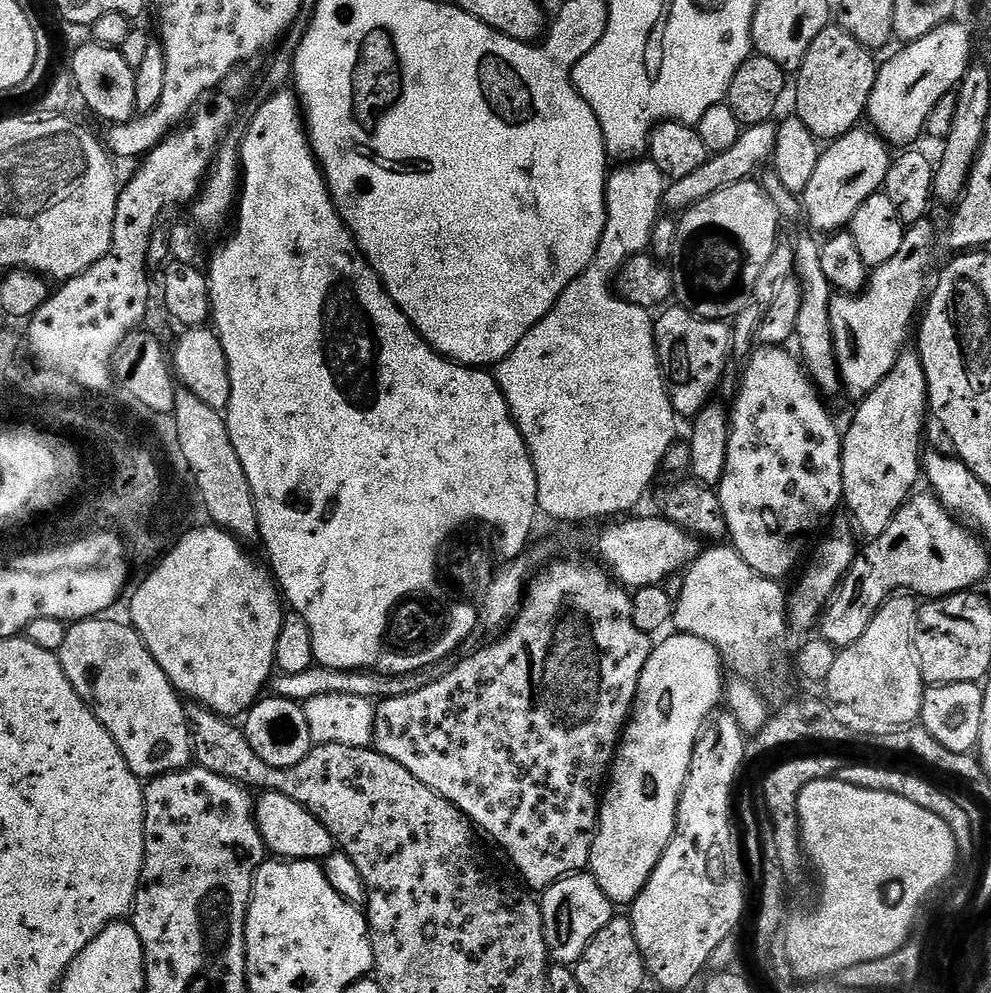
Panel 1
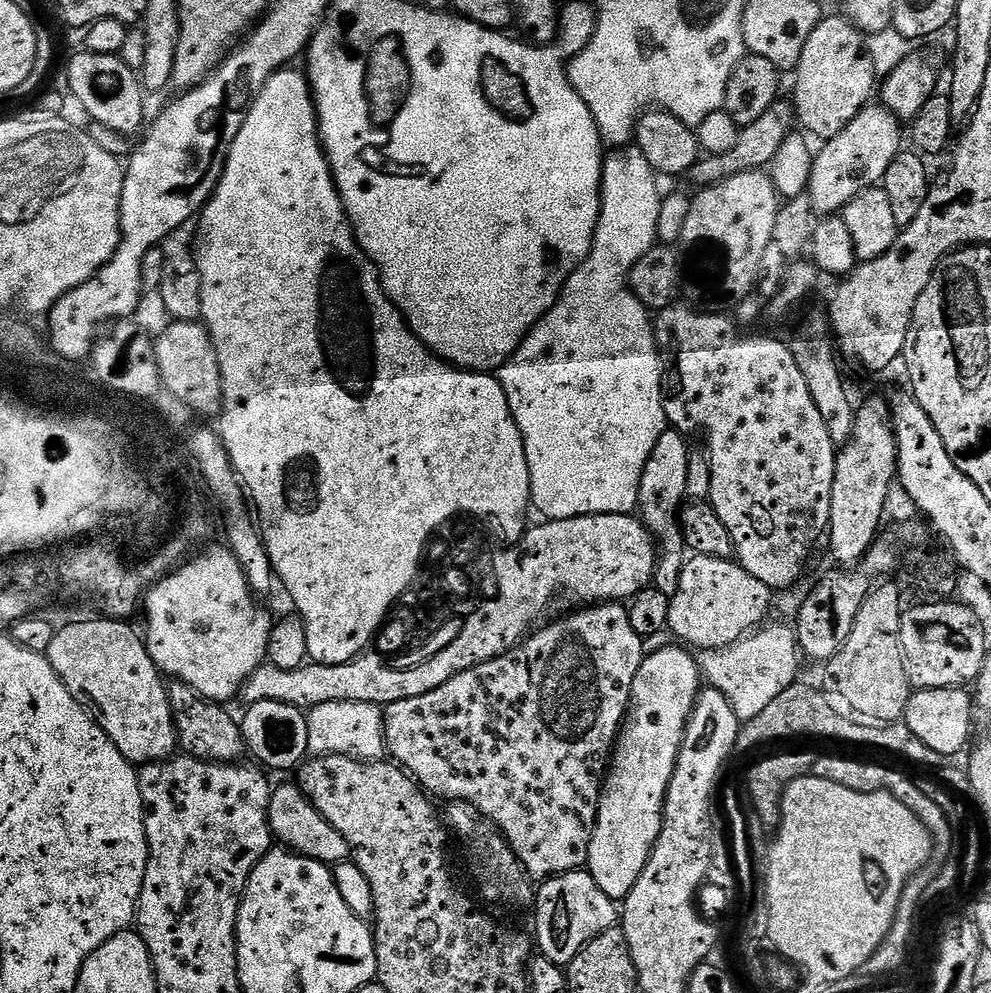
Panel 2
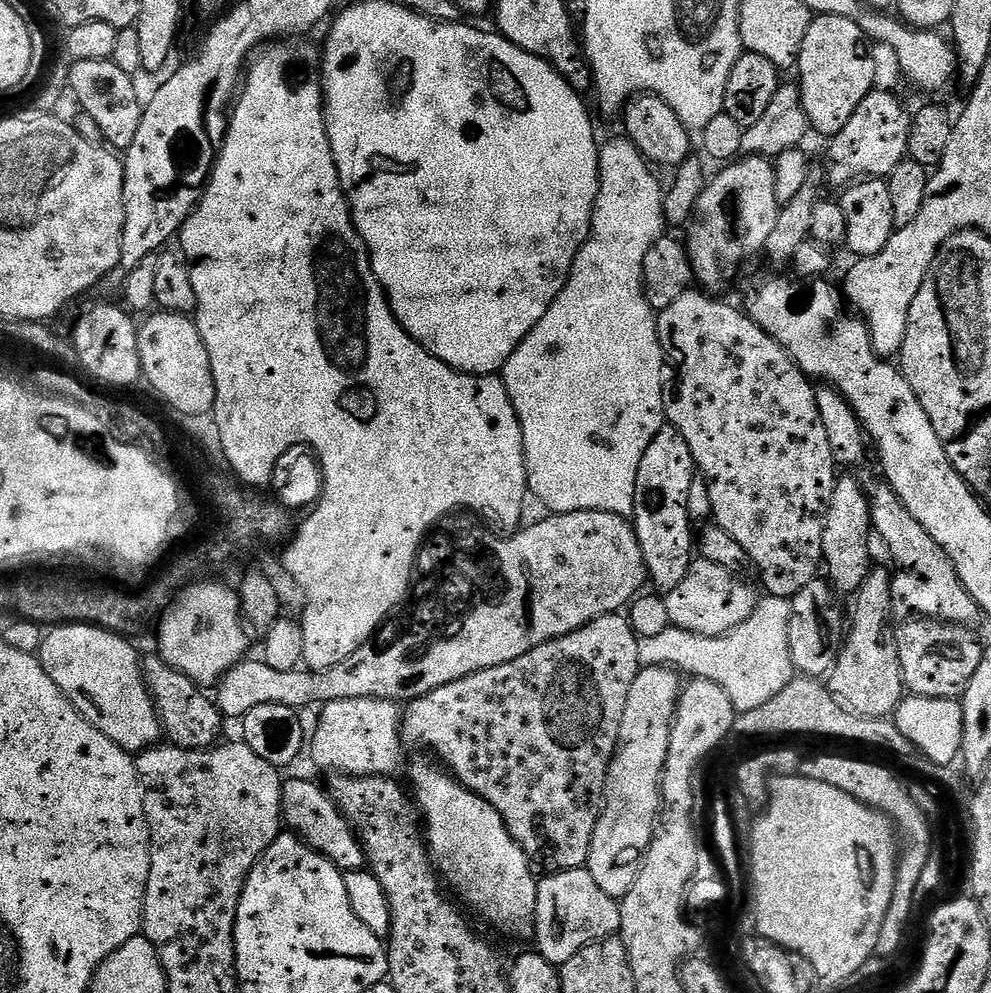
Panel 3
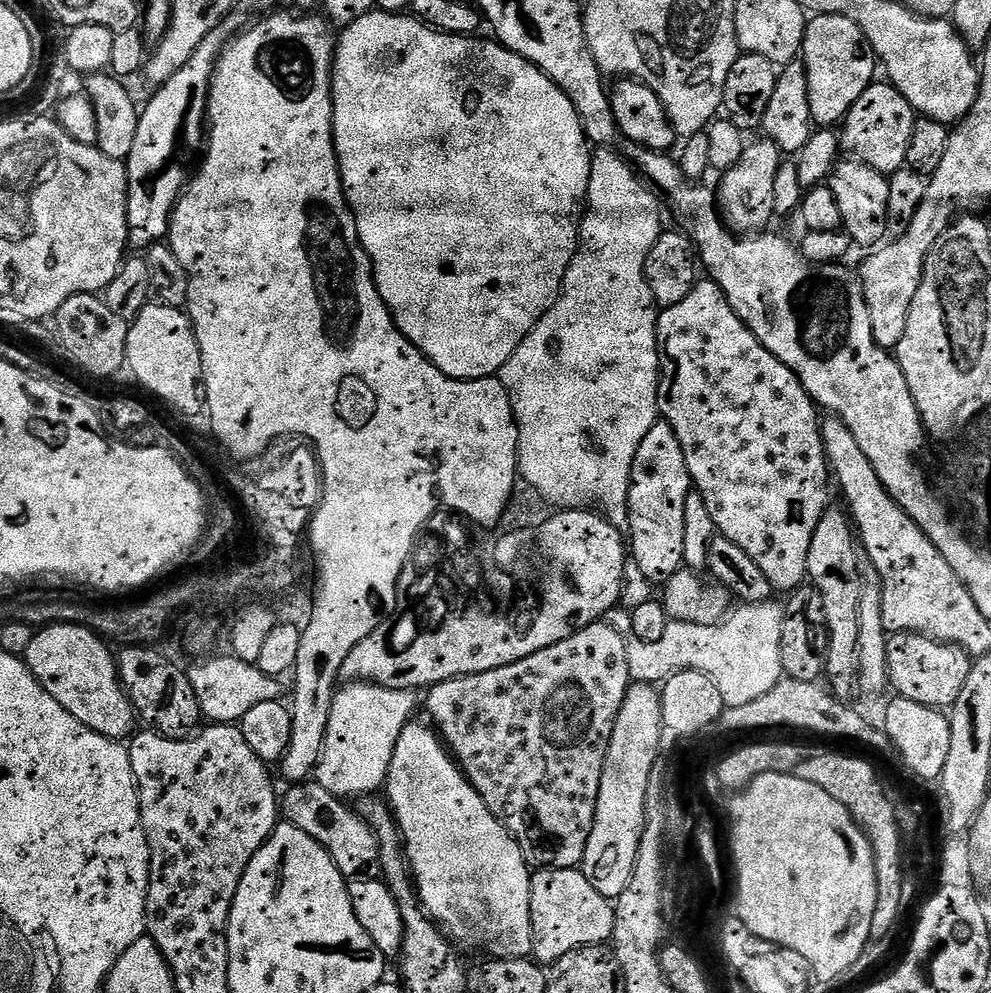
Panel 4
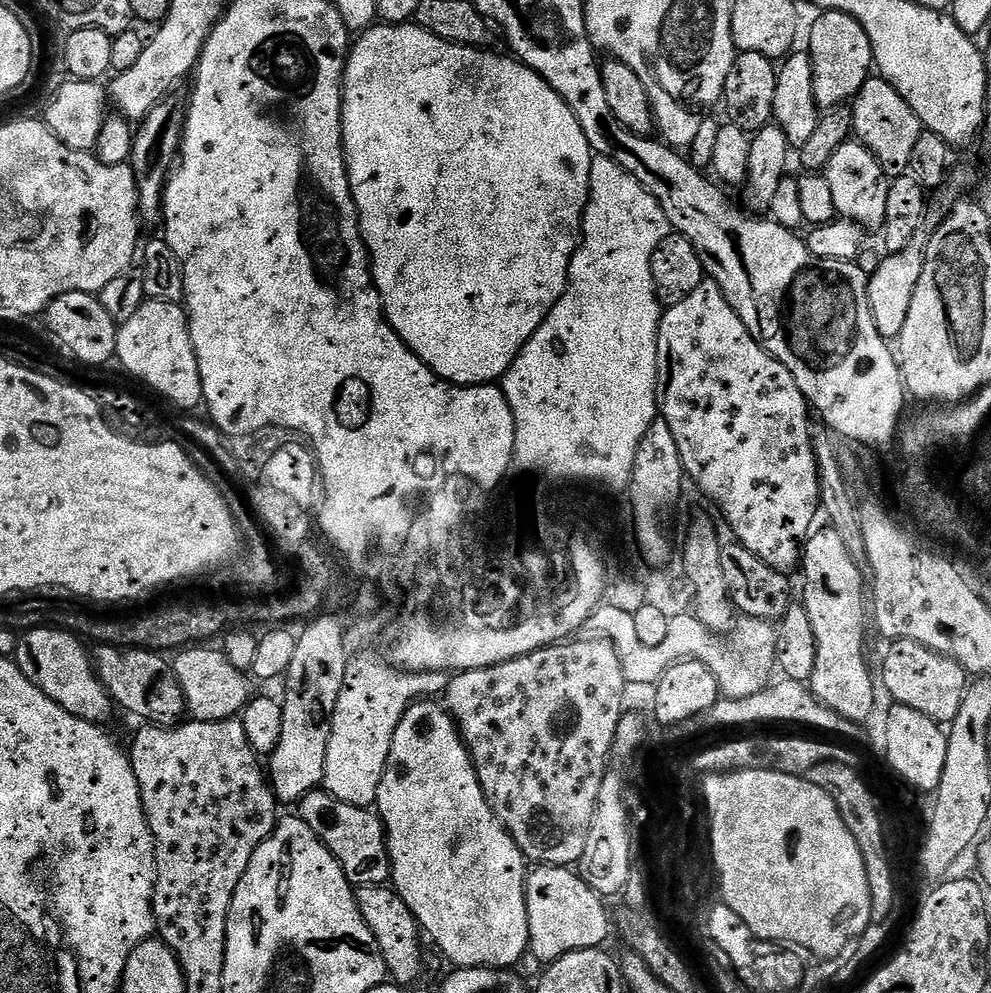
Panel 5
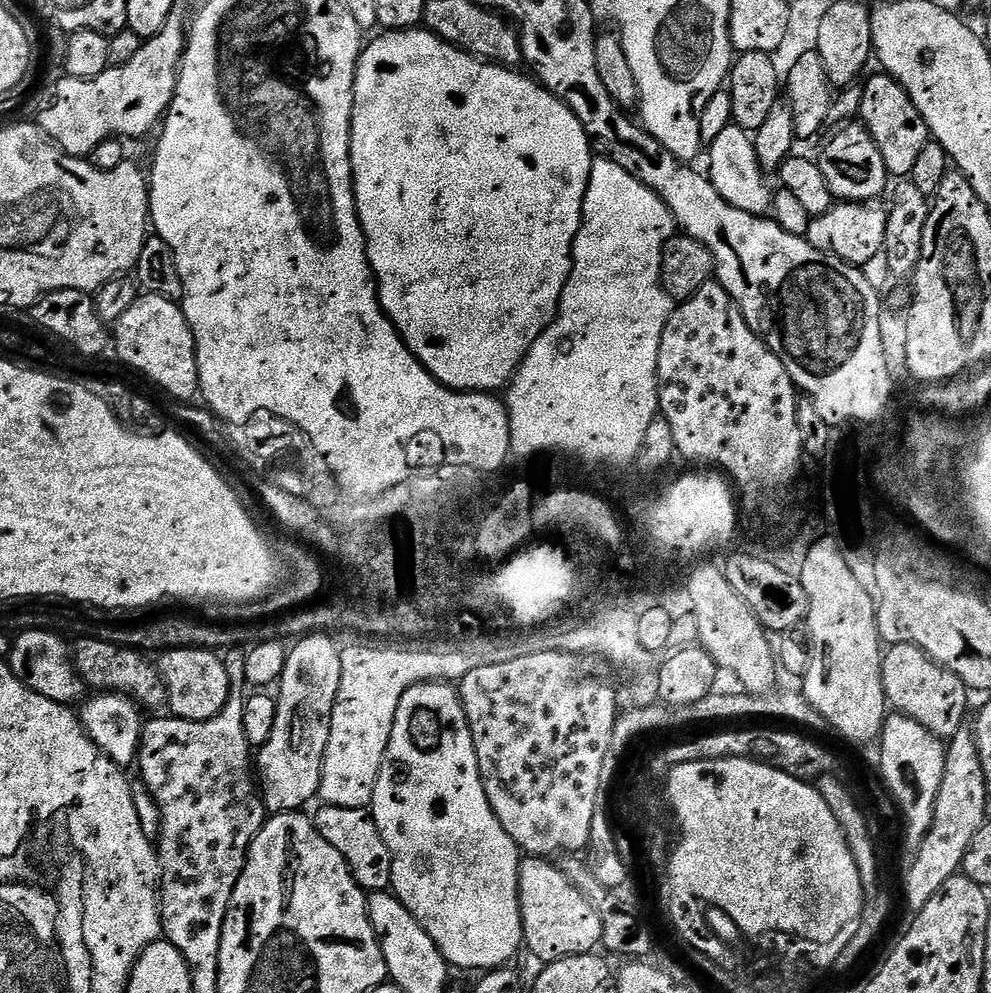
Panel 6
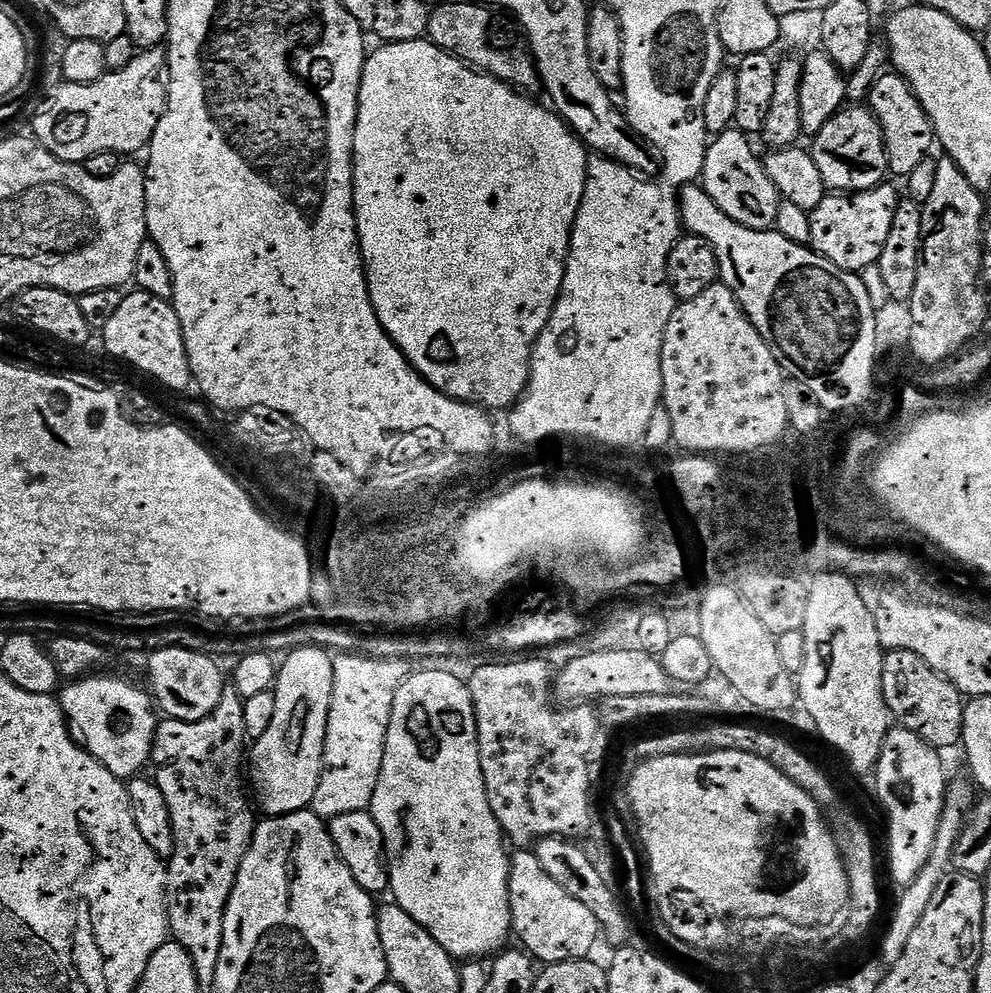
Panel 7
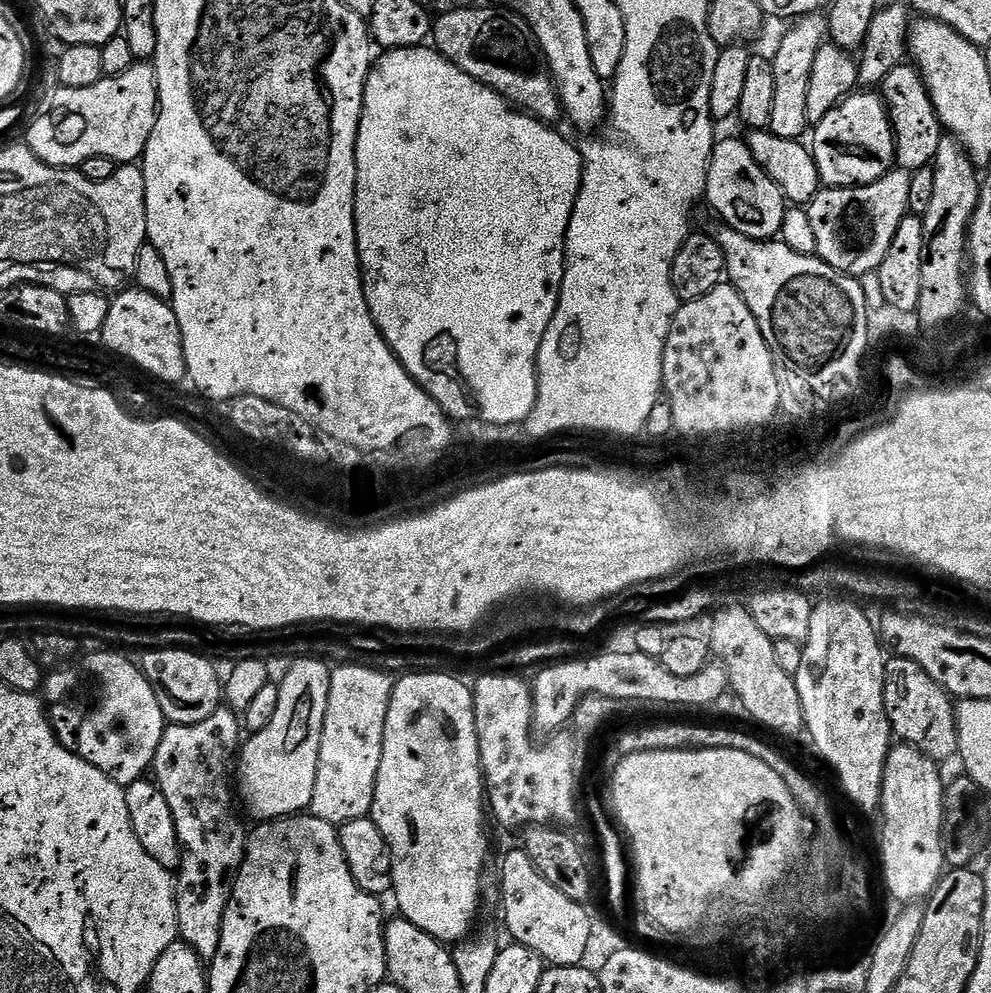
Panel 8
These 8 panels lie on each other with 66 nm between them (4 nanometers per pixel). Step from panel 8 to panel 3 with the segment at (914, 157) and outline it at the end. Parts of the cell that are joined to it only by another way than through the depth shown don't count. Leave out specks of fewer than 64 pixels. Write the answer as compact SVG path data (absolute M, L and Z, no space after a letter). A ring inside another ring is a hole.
M873 90L864 99L862 106L854 110L854 115L850 117L850 122L842 126L842 130L834 137L831 137L828 148L828 160L826 168L826 180L830 185L840 184L848 186L853 182L859 182L865 178L886 178L908 156L908 135L912 129L912 116L904 109L904 104L892 92L880 92Z

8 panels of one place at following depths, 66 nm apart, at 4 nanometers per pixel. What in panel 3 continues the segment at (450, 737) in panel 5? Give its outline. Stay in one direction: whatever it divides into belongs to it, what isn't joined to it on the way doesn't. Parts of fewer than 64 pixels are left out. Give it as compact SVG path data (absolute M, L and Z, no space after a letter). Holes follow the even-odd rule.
M428 760L414 761L408 776L412 779L411 795L426 829L428 855L441 881L461 905L469 904L494 927L531 941L536 935L538 906L538 876L532 873L532 861L490 802L462 787L455 776Z

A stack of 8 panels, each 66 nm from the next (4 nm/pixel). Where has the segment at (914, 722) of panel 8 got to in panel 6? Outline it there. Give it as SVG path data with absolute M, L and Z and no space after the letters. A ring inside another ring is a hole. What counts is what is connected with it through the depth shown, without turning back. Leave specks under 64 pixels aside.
M890 644L883 649L882 686L884 698L897 713L914 718L926 730L941 738L950 738L961 731L964 715L968 712L970 690L950 670L934 662L918 646L913 644Z

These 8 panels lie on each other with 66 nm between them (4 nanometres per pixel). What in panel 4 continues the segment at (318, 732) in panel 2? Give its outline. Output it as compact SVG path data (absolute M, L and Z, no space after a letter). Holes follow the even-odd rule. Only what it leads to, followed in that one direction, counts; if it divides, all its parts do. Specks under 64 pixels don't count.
M348 682L333 695L332 708L323 725L324 740L320 763L314 773L315 783L341 798L363 798L385 787L390 760L402 730L413 719L422 700L410 690L390 690L367 682Z

